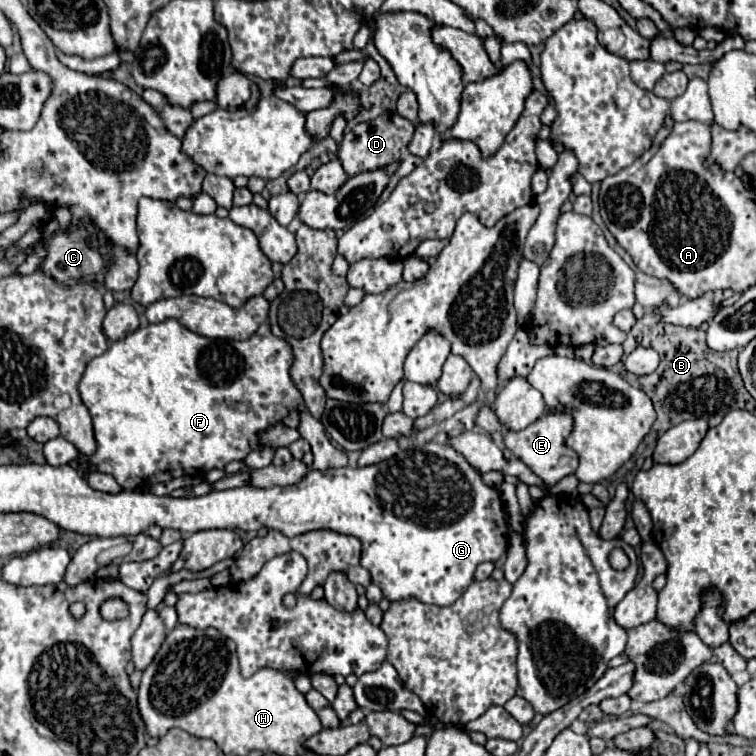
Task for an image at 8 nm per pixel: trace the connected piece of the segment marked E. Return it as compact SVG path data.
M565 410L559 412L545 412L525 430L507 430L503 436L505 448L511 450L513 456L523 460L543 482L545 486L553 486L561 478L573 474L577 470L577 452L565 444L567 436L573 432L573 416Z

